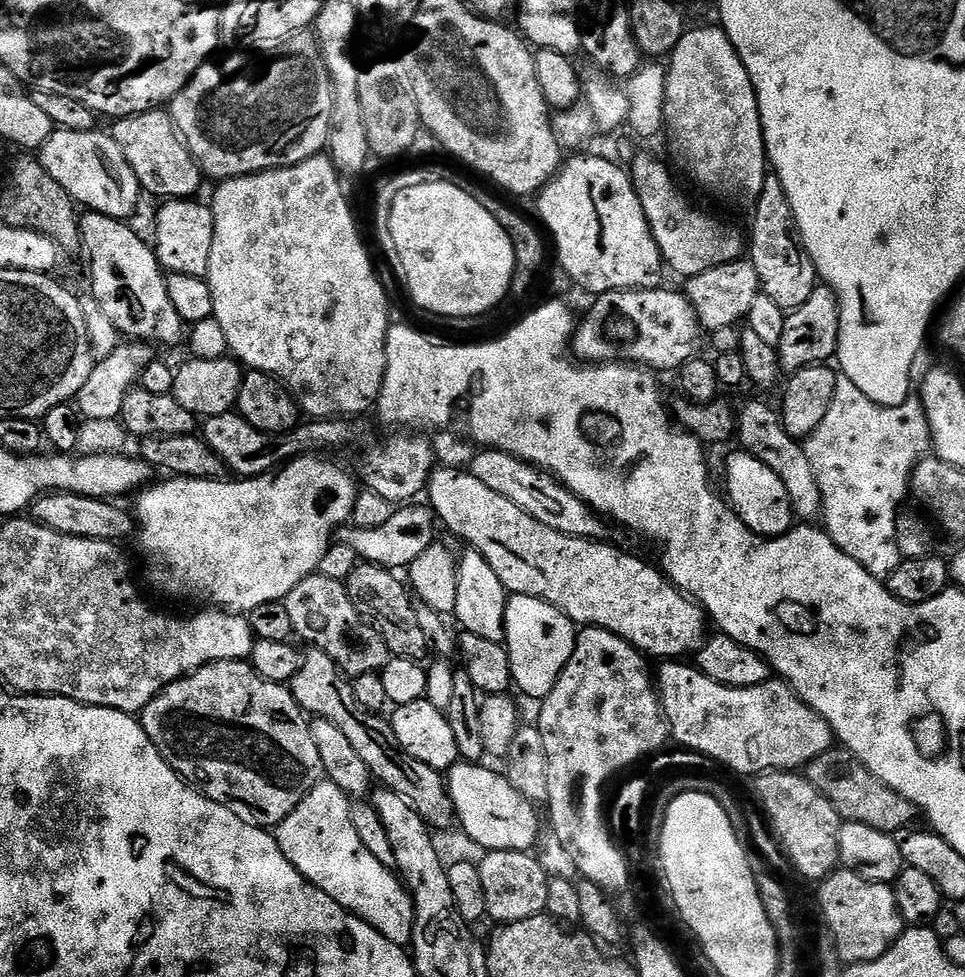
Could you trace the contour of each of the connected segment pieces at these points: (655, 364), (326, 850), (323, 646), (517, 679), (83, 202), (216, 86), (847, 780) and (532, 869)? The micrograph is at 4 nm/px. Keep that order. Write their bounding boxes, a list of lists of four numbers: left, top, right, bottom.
[[570,286,706,373],[274,779,416,945],[283,574,390,678],[504,595,577,696],[38,128,142,221],[170,30,336,182],[806,746,914,834],[479,852,549,925]]

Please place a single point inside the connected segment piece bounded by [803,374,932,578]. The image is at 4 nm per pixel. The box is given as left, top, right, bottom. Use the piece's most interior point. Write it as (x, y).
(863, 455)

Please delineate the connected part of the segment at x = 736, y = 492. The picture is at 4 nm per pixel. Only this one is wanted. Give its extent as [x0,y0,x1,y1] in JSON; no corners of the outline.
[726,450,794,538]

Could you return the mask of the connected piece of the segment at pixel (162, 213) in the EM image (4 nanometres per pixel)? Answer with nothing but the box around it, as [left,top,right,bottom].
[154,199,214,277]

